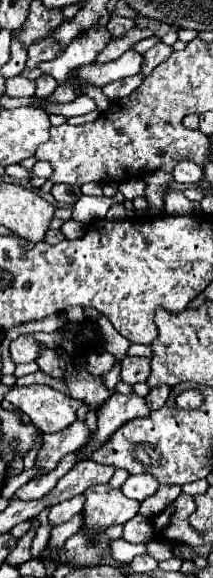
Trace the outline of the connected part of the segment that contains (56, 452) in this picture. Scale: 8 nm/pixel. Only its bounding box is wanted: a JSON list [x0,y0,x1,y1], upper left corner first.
[35,421,89,477]

